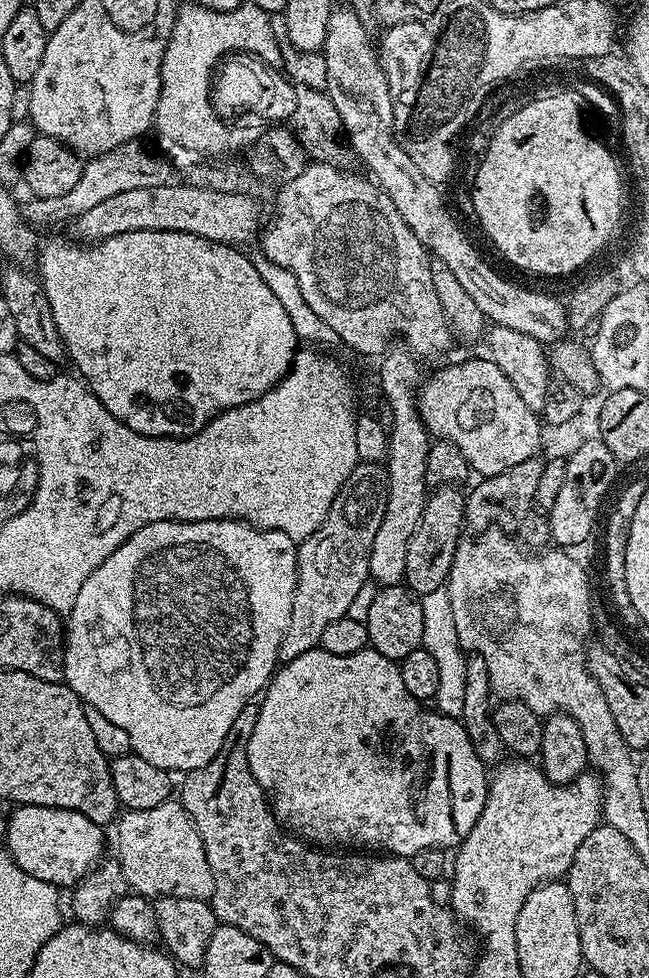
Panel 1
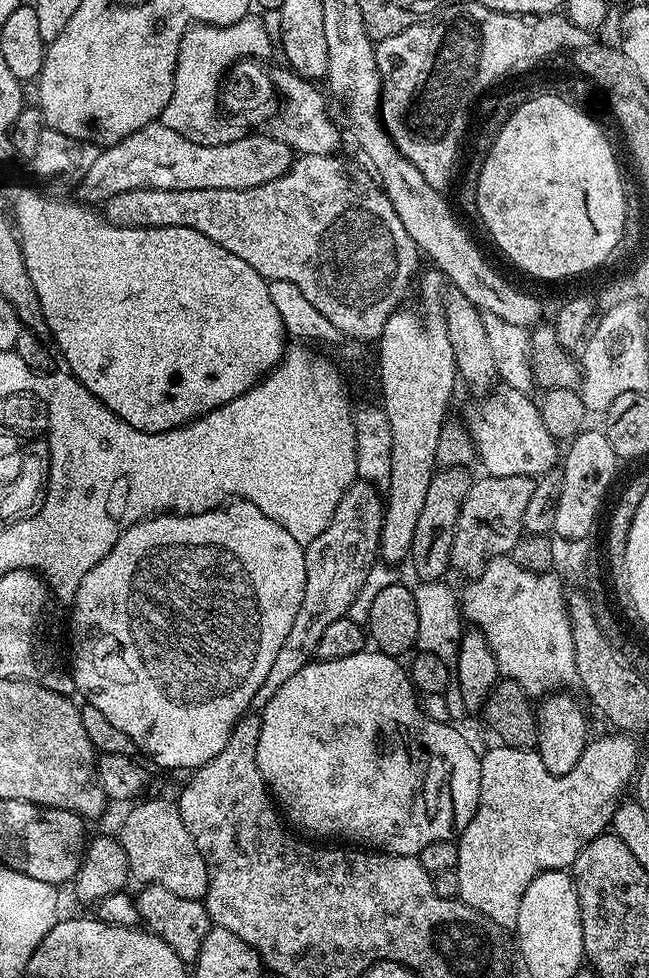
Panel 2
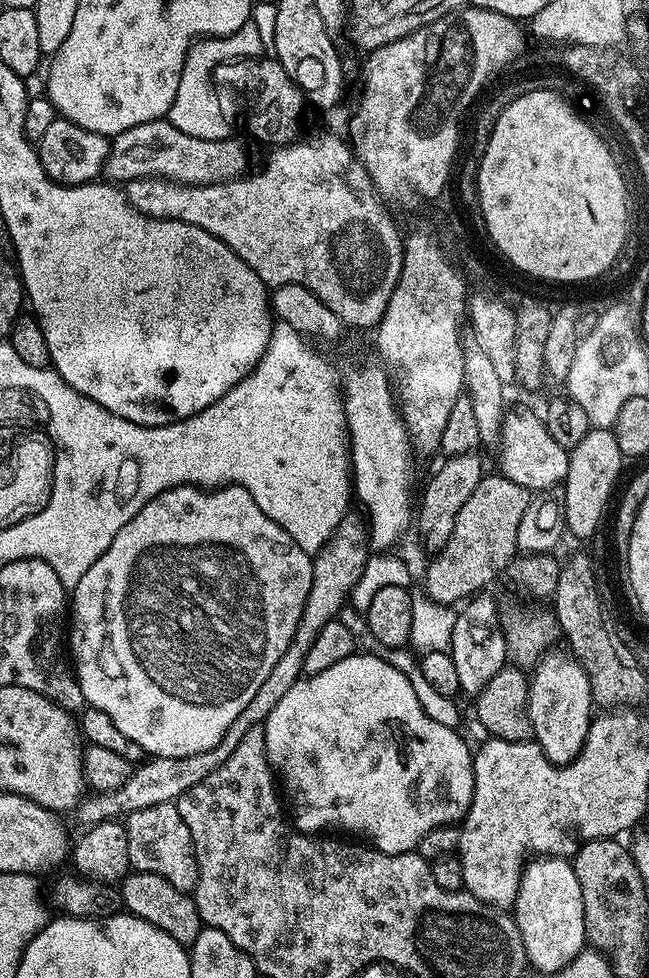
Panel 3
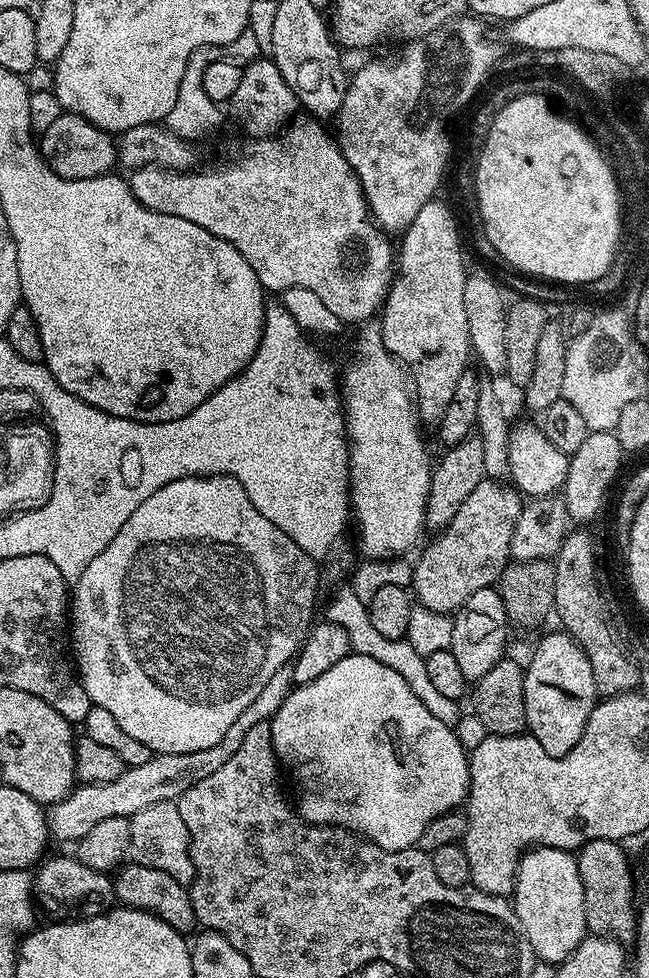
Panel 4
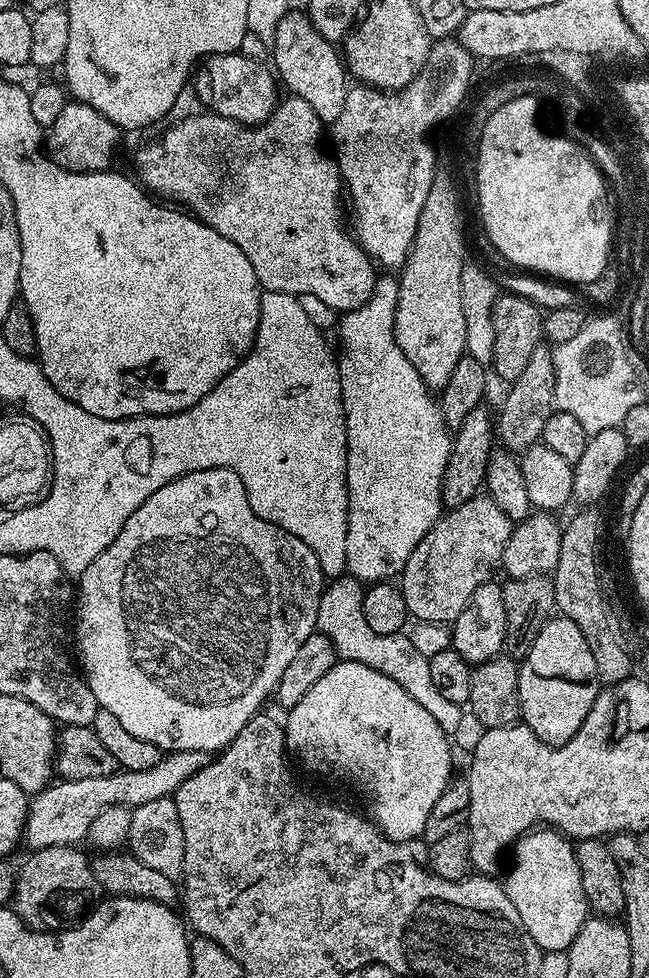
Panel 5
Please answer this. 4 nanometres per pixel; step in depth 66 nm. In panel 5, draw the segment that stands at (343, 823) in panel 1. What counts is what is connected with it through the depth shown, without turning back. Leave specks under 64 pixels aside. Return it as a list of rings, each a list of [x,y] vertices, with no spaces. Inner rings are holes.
[[[340,660],[303,696],[302,702],[298,702],[298,706],[287,709],[286,716],[288,716],[288,720],[283,721],[284,743],[287,751],[295,759],[297,756],[306,767],[313,768],[316,772],[341,772],[342,775],[349,776],[368,795],[368,804],[372,807],[371,819],[376,827],[391,840],[414,840],[423,837],[426,818],[430,818],[430,810],[434,810],[434,802],[438,802],[438,798],[442,798],[442,794],[448,789],[448,785],[453,779],[452,748],[448,745],[450,736],[449,733],[442,730],[442,726],[438,726],[438,722],[434,722],[434,717],[419,702],[414,702],[414,698],[410,698],[410,694],[406,694],[406,690],[402,690],[402,686],[398,686],[398,682],[394,682],[394,678],[386,678],[386,674],[378,674],[378,670],[370,670],[370,666],[362,666],[362,662]]]

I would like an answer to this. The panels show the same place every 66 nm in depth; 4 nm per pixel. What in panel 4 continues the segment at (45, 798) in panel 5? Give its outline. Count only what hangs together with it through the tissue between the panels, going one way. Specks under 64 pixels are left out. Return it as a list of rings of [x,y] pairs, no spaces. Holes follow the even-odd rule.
[[[282,667],[270,678],[270,682],[266,682],[266,686],[262,686],[258,698],[254,698],[254,702],[250,702],[250,706],[246,706],[246,710],[238,714],[234,726],[230,726],[230,730],[226,730],[226,734],[222,734],[222,738],[214,742],[214,746],[206,750],[194,750],[190,754],[154,754],[150,762],[142,762],[142,766],[125,767],[122,775],[114,778],[114,782],[81,783],[73,787],[67,796],[47,809],[51,835],[55,839],[57,836],[60,840],[78,842],[95,824],[104,821],[105,818],[131,818],[138,814],[138,810],[154,806],[154,802],[179,800],[183,792],[190,790],[190,786],[202,782],[202,778],[210,778],[214,770],[220,769],[237,752],[238,746],[242,746],[242,738],[246,738],[246,733],[253,726],[269,723],[282,706],[282,702],[292,693],[293,687],[291,667]]]

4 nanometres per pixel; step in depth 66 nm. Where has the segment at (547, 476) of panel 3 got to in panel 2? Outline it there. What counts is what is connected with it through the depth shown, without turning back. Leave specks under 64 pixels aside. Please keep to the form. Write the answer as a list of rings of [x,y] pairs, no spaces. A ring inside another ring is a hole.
[[[496,386],[483,397],[480,416],[472,416],[466,431],[472,437],[478,464],[490,476],[531,476],[539,478],[557,467],[558,441],[546,431],[542,423],[539,403],[526,392],[507,386]]]

